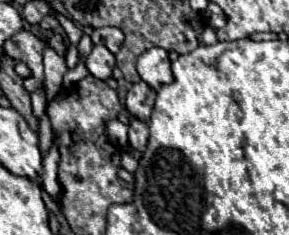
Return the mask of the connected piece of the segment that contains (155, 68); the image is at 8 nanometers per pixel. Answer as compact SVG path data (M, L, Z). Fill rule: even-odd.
M152 47L152 49L144 51L138 57L136 69L138 69L140 77L150 87L160 87L160 85L166 85L166 83L174 81L174 75L172 75L172 69L170 69L168 51L160 49L160 47Z

